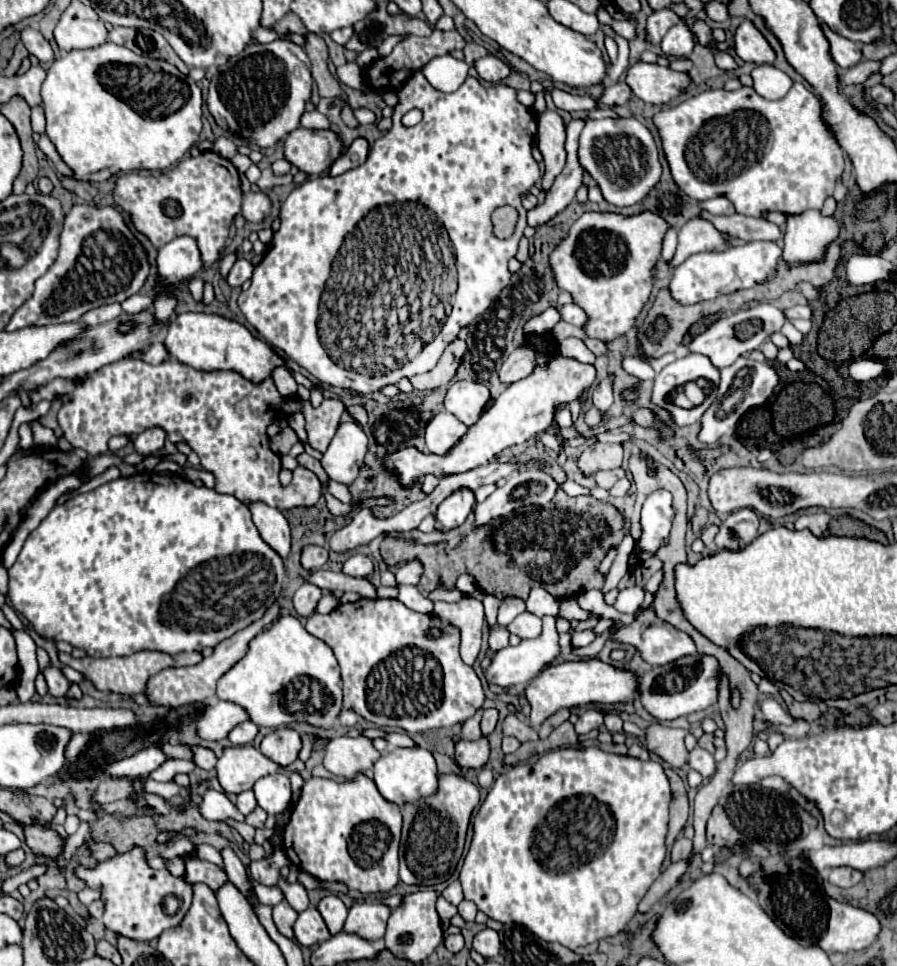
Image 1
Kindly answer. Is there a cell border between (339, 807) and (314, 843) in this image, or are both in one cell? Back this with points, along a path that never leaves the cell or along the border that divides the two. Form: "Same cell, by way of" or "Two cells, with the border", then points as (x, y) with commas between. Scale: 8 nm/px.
Same cell, by way of (323, 825)

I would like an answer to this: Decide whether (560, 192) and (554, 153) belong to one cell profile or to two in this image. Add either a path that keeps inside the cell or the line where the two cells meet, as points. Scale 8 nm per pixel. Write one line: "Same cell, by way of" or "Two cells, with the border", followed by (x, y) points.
Two cells, with the border (546, 193), (550, 191), (556, 176), (562, 172), (566, 165), (566, 151), (564, 148), (566, 127)

